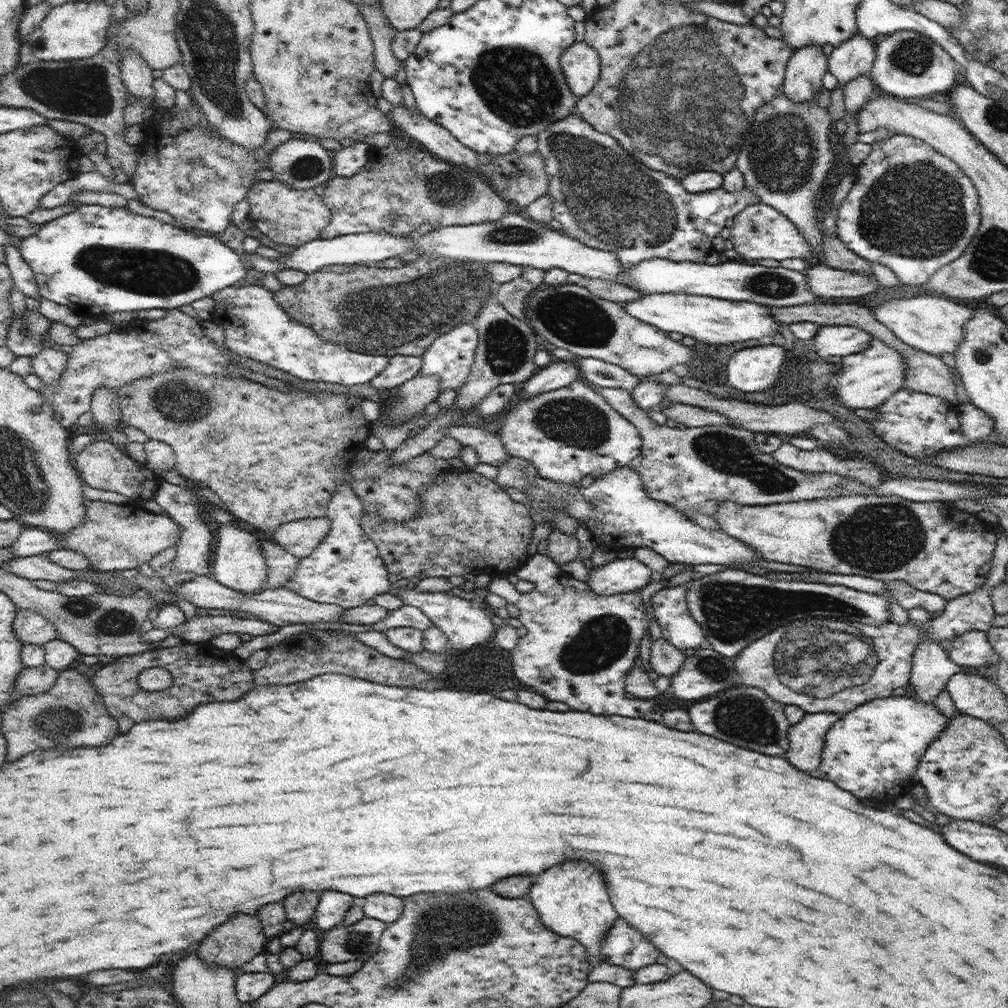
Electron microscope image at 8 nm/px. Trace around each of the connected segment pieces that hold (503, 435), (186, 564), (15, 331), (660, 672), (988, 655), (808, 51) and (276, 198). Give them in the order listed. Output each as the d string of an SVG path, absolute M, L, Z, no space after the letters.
M581 378L569 386L533 398L515 396L505 410L509 412L501 416L503 424L497 436L507 456L525 458L537 468L541 478L551 482L577 484L587 474L597 480L641 456L639 430Z
M163 478L159 480L157 492L151 498L157 506L161 506L169 518L173 518L179 528L181 528L181 538L177 542L177 558L173 562L173 574L181 574L181 572L191 572L193 576L205 576L207 572L211 572L207 558L209 558L209 544L215 538L215 526L209 526L205 520L201 520L201 514L197 510L197 500L195 496L189 492L189 486L173 486L169 482L165 482Z
M39 310L27 312L23 318L15 314L13 328L9 334L9 348L19 356L37 356L45 342L49 342L49 332L53 328L53 322L45 316L41 316Z
M665 638L653 640L651 644L651 672L655 672L659 678L669 678L681 670L681 664L685 662L687 652L679 652L673 648Z
M969 630L951 638L947 658L959 668L973 670L983 670L983 666L993 666L999 660L995 650L991 648L991 642L987 640L987 632L981 630Z
M817 44L795 48L785 68L781 92L791 102L811 102L813 98L817 98L821 88L821 76L829 72L827 60L829 58L821 54L821 46Z
M277 180L253 182L247 192L247 204L249 204L247 220L253 224L255 230L259 230L267 240L275 242L277 246L297 248L313 240L319 240L321 230L331 220L331 214L323 206L319 190L291 190L289 186Z

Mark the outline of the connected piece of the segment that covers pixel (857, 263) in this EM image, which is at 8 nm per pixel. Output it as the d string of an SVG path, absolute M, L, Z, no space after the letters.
M821 232L821 256L823 256L823 264L831 266L835 270L849 270L849 272L863 272L873 276L871 264L865 258L857 258L857 254L853 254L849 248L845 248L839 238L827 238Z

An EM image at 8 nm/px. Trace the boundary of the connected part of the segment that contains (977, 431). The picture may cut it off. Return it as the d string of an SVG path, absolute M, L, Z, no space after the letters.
M959 404L955 406L957 410L957 418L959 418L959 428L961 434L969 440L969 442L977 442L987 438L993 432L993 420L989 414L981 412L977 406L973 404Z

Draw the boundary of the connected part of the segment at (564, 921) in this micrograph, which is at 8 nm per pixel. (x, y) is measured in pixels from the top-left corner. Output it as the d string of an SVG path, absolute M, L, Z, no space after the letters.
M565 862L551 866L549 870L535 876L527 894L529 902L539 914L541 924L559 936L569 936L581 942L587 950L589 966L597 966L605 936L617 920L617 914L609 904L605 884L601 882L597 870L593 870L593 866L587 862Z

